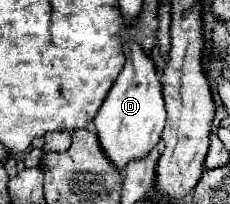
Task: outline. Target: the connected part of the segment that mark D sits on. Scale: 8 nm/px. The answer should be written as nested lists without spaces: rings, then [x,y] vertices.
[[[125,44],[125,58],[127,62],[123,72],[119,74],[103,106],[93,118],[101,150],[105,152],[109,162],[117,166],[117,170],[123,170],[131,160],[145,158],[145,154],[149,154],[157,146],[165,126],[161,82],[153,60],[137,44]]]

